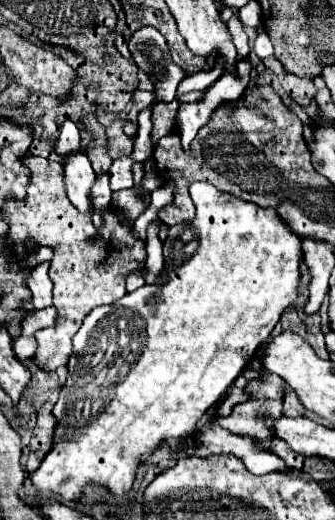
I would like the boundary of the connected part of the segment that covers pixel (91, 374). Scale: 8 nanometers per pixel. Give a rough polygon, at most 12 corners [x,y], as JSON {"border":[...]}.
{"border":[[189,187],[165,285],[75,333],[37,491],[127,495],[295,301],[301,237]]}

